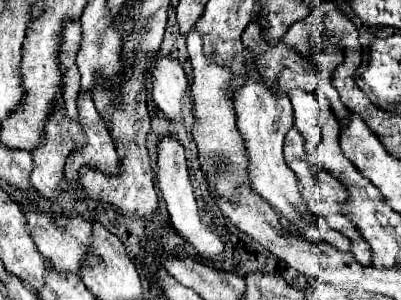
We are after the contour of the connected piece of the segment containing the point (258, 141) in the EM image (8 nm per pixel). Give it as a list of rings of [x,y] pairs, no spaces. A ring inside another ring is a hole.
[[[248,53],[248,65],[250,65],[250,77],[248,77],[246,85],[242,87],[242,91],[238,91],[234,97],[234,111],[236,111],[236,129],[238,129],[240,137],[244,139],[246,151],[248,151],[248,177],[250,177],[252,189],[260,197],[264,197],[278,213],[282,213],[288,221],[292,221],[298,229],[302,229],[306,239],[310,239],[314,243],[326,241],[326,243],[332,243],[334,247],[338,247],[340,251],[348,251],[350,249],[348,237],[330,229],[324,217],[320,217],[320,225],[312,225],[312,221],[306,221],[306,217],[310,217],[312,211],[308,211],[308,205],[304,203],[304,199],[300,195],[296,177],[290,171],[290,167],[286,165],[284,155],[282,155],[284,137],[286,137],[288,129],[294,125],[290,99],[286,95],[270,93],[264,87],[258,71],[252,65],[250,53]]]

